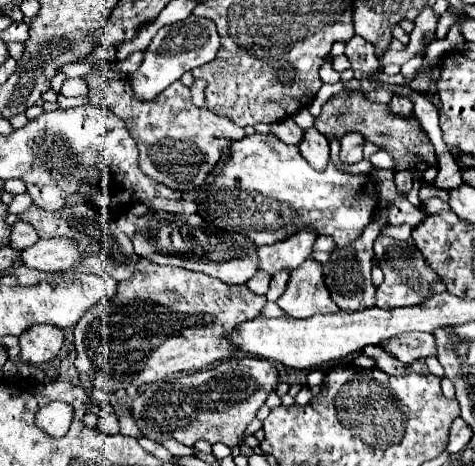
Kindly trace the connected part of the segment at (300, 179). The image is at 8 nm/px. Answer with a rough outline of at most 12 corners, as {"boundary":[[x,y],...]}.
{"boundary":[[273,133],[231,141],[197,213],[257,247],[303,227],[345,247],[377,187]]}

